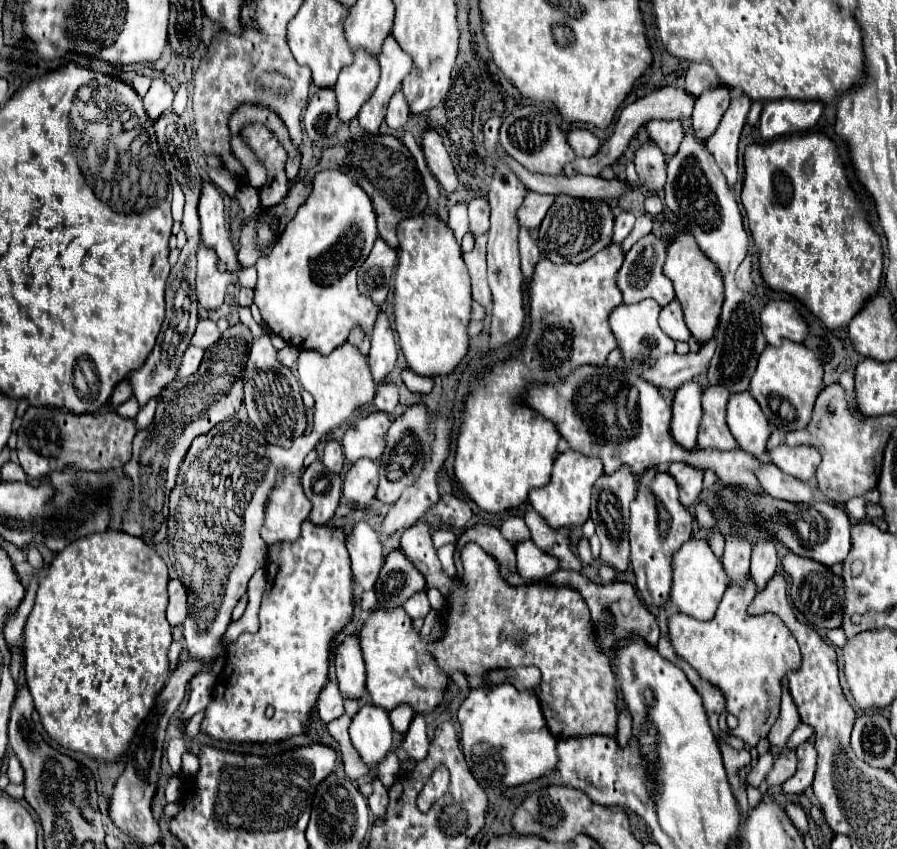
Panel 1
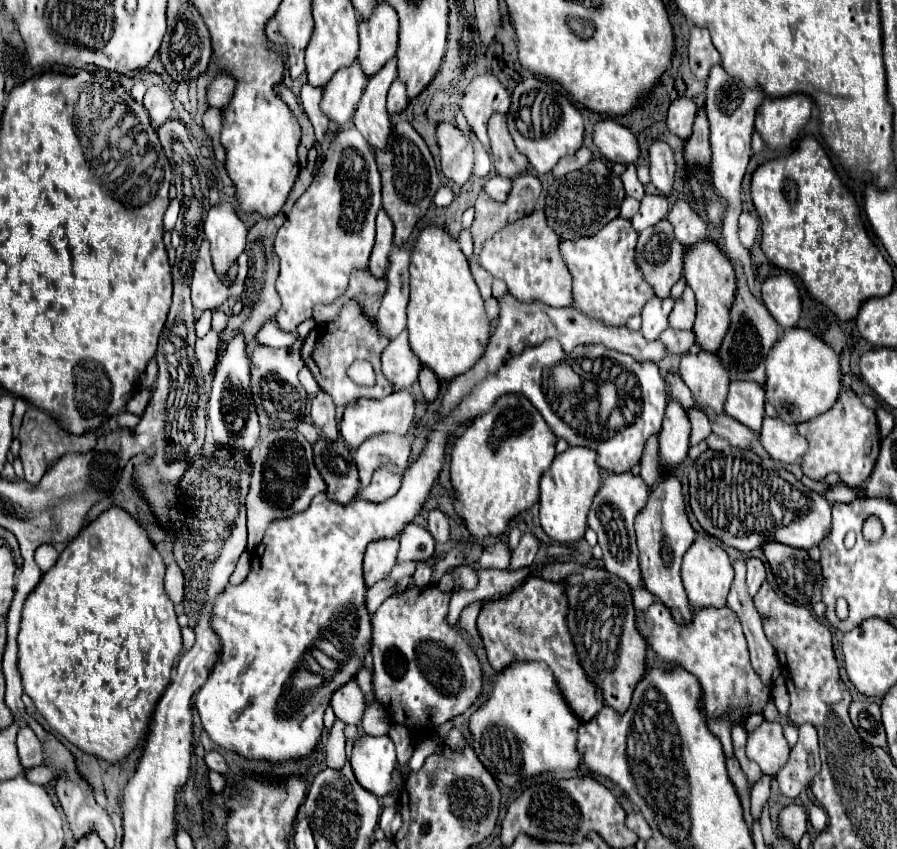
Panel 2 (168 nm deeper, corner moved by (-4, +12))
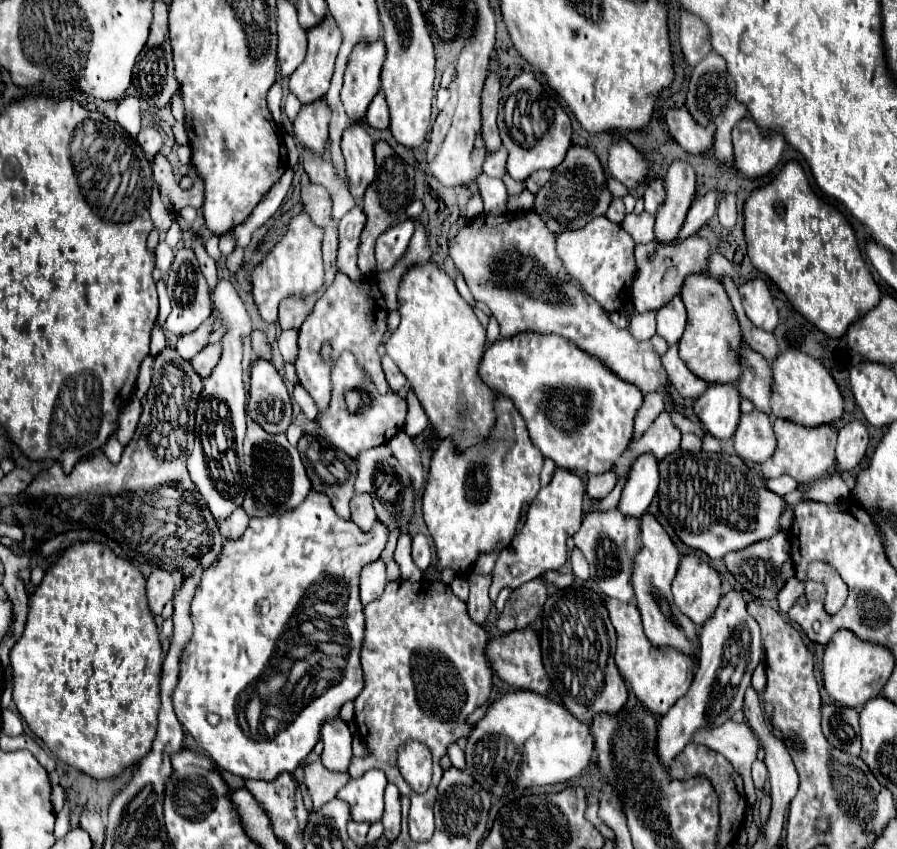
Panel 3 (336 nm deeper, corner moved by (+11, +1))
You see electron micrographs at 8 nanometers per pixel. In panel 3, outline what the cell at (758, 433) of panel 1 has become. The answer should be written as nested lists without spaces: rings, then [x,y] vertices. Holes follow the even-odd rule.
[[[709,385],[707,391],[695,399],[693,411],[705,425],[705,429],[717,439],[731,439],[737,429],[739,393],[735,385]]]

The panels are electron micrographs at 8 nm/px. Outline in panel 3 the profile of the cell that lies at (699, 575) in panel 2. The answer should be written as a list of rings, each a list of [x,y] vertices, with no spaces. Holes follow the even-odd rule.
[[[685,555],[673,581],[673,599],[697,627],[705,625],[721,599],[721,579],[717,571],[699,557]]]

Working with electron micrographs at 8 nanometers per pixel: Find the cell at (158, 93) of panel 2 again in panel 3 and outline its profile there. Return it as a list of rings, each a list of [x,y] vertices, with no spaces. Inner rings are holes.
[[[147,127],[147,129],[141,129],[141,131],[139,131],[137,143],[141,145],[141,149],[145,151],[147,159],[151,161],[151,159],[161,151],[161,147],[163,147],[163,137],[161,137],[161,133],[159,133],[157,129]]]

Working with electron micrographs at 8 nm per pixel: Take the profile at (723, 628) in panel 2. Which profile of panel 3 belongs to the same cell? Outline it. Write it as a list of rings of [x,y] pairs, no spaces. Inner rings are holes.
[[[603,597],[603,603],[609,611],[611,623],[617,631],[617,651],[615,651],[615,665],[625,679],[625,683],[631,687],[635,697],[641,701],[645,709],[651,713],[663,715],[685,691],[689,689],[689,683],[693,681],[697,661],[689,659],[687,655],[681,655],[675,649],[655,649],[649,639],[643,633],[641,625],[641,613],[637,605],[633,603],[621,603],[619,599]]]

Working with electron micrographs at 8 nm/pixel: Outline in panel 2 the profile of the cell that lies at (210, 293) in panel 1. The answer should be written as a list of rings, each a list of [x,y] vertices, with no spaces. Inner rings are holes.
[[[202,240],[200,256],[198,256],[198,262],[194,266],[194,276],[192,276],[192,302],[194,302],[194,308],[218,310],[222,304],[228,302],[230,296],[232,296],[230,288],[226,288],[220,282],[214,266],[212,266],[212,256],[210,256],[208,242]]]

